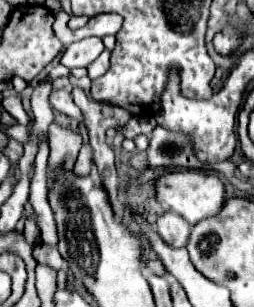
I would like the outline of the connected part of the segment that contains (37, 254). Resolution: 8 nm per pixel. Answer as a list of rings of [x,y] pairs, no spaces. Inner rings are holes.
[[[44,243],[38,244],[33,250],[33,257],[40,264],[46,264],[59,271],[64,266],[64,260],[57,247]]]

